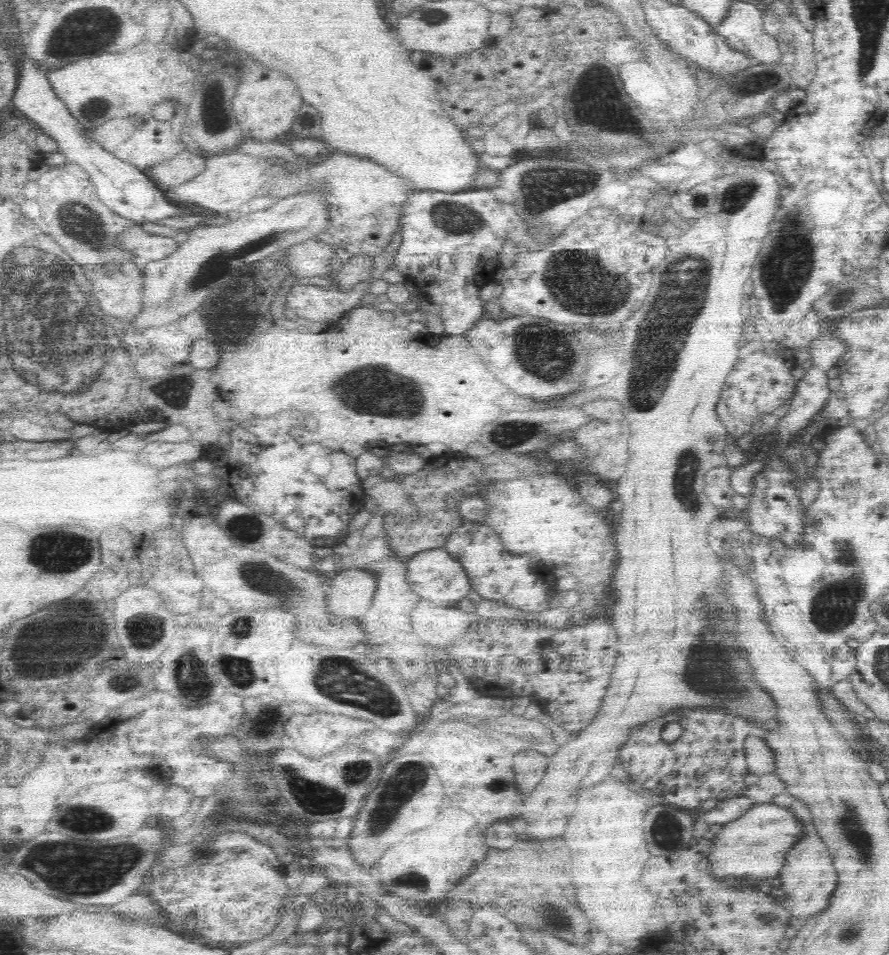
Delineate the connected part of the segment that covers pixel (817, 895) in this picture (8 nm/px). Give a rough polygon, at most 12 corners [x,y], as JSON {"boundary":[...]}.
{"boundary":[[806,804],[786,808],[803,834],[788,850],[783,894],[795,924],[821,911],[837,885],[831,853]]}

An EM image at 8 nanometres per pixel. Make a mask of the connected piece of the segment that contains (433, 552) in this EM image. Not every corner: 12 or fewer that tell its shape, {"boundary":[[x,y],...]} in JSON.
{"boundary":[[438,547],[412,555],[406,579],[438,605],[474,604],[462,563]]}

